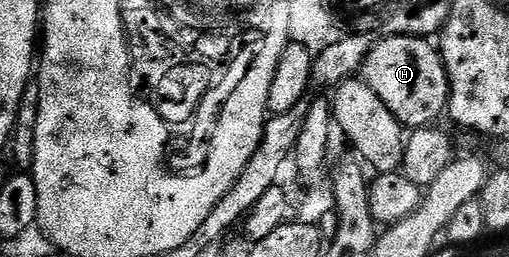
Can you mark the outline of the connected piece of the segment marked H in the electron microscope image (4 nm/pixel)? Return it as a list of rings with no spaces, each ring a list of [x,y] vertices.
[[[382,37],[363,62],[361,76],[384,99],[384,107],[411,130],[430,127],[438,116],[447,112],[450,104],[450,84],[442,54],[425,37]]]

